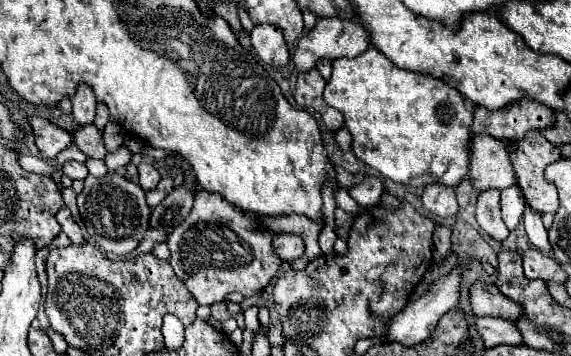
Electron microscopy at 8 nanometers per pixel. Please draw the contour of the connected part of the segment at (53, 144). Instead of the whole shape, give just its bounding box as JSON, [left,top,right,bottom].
[28,118,70,158]

